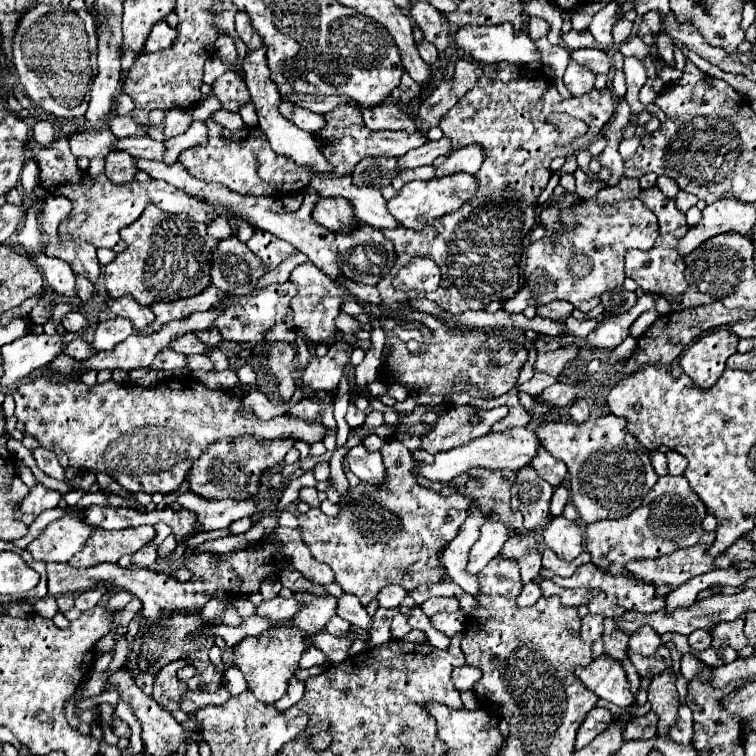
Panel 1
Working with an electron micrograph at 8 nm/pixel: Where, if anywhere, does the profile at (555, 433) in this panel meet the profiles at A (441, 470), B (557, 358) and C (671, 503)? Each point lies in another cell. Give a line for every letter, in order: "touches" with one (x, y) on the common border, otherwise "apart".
A: touches (537, 436)
B: apart
C: touches (631, 512)

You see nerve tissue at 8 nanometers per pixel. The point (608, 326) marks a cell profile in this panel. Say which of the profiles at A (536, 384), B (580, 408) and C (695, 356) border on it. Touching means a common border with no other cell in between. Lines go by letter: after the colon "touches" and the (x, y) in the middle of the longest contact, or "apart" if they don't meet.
A: apart
B: apart
C: apart

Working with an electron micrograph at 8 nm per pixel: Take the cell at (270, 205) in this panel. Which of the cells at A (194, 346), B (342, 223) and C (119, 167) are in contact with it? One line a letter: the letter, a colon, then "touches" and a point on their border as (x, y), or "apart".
A: apart
B: touches (315, 219)
C: touches (135, 164)

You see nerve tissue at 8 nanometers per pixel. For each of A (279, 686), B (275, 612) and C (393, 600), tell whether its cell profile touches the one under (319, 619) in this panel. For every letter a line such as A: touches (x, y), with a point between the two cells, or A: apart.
A: touches (300, 629)
B: touches (297, 610)
C: apart

